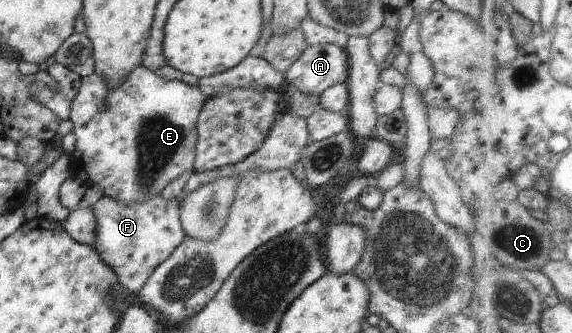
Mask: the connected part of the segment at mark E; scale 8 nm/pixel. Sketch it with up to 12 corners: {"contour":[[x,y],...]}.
{"contour":[[81,78],[70,173],[142,202],[194,169],[206,95]]}

